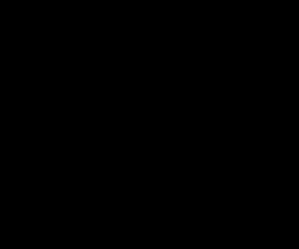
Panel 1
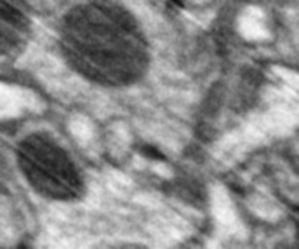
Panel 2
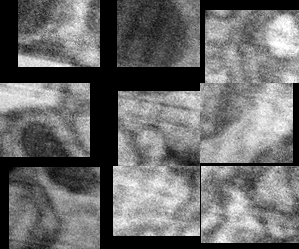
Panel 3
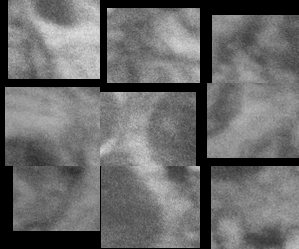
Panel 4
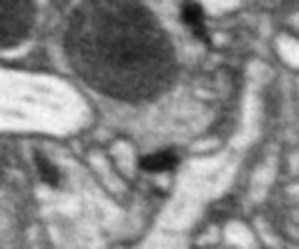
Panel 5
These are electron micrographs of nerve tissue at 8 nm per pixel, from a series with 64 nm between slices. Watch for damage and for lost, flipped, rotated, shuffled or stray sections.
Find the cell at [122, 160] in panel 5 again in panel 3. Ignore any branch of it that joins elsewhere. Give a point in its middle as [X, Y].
[152, 148]

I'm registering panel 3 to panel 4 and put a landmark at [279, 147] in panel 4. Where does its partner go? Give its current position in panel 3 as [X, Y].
[278, 153]

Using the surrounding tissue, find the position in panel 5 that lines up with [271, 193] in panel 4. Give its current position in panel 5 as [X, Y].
[169, 115]

